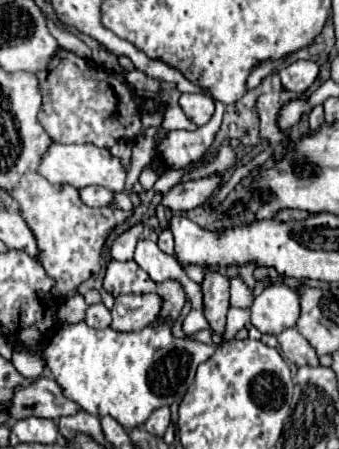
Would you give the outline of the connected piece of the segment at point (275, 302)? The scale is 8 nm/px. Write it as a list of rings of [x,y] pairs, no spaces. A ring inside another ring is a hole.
[[[275,284],[265,288],[251,306],[251,324],[259,332],[267,334],[279,334],[285,328],[295,326],[299,318],[299,302],[297,294],[283,286]]]

